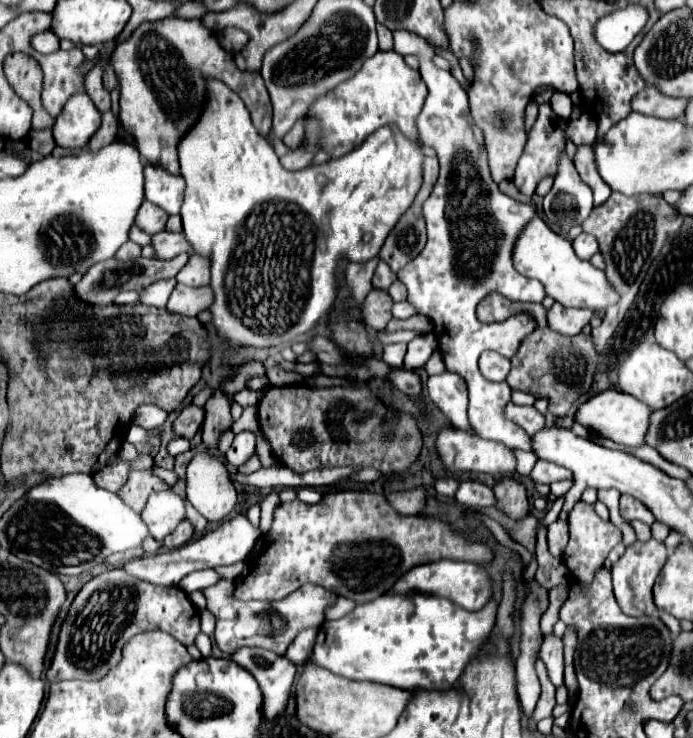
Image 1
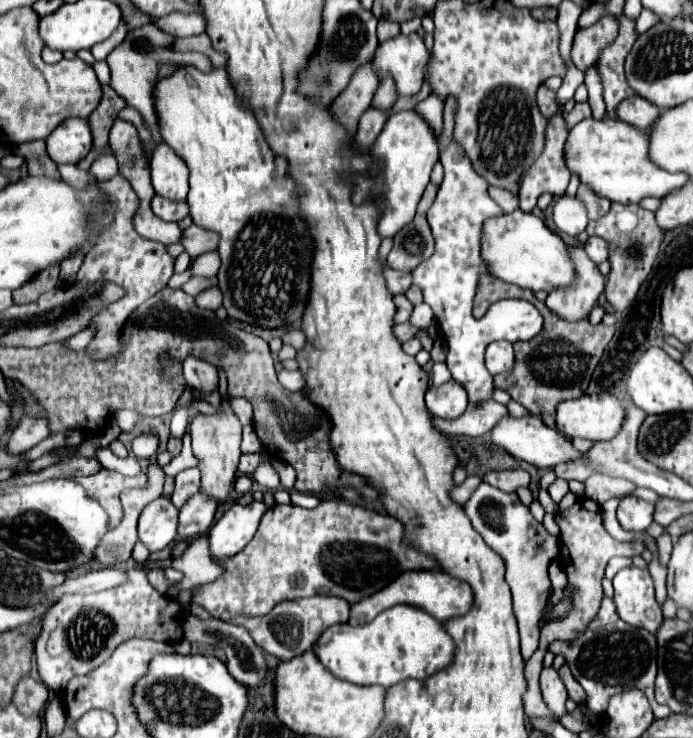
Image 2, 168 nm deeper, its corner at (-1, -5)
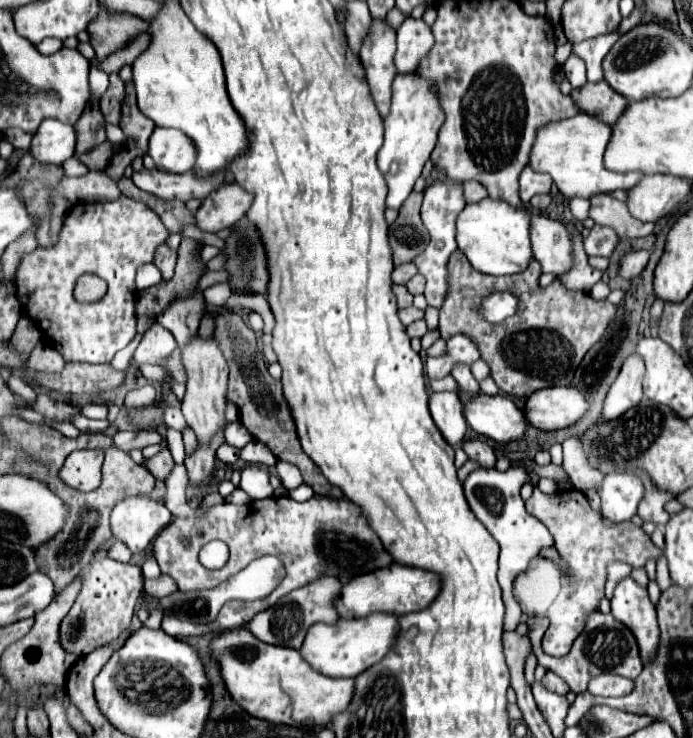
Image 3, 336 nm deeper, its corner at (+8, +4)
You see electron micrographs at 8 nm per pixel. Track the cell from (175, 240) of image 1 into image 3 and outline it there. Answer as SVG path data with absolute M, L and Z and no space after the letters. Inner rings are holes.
M237 182L221 186L219 190L211 192L197 210L197 228L203 232L219 232L231 228L247 214L251 200L253 196L237 186Z

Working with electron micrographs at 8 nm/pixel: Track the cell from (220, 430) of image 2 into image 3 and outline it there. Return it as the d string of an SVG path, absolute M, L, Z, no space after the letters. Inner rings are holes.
M195 334L187 348L181 348L181 364L187 374L187 390L183 396L183 416L187 424L195 430L199 442L207 442L219 428L225 426L225 392L227 392L227 360L215 342L215 338L201 338L201 334Z

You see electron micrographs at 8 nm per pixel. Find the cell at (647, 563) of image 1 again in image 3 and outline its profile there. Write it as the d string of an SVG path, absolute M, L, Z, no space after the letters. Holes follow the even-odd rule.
M631 576L617 584L615 596L611 600L611 614L625 624L639 644L639 654L643 662L655 660L655 650L659 646L659 626L655 606L651 604L647 590L641 588Z

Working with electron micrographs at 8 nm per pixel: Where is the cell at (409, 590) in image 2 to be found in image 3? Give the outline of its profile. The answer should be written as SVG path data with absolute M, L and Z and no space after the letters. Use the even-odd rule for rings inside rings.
M393 562L387 568L379 568L377 572L367 572L363 576L351 578L343 586L339 600L335 600L335 610L341 618L363 618L371 612L391 612L395 616L403 616L425 610L435 600L439 590L441 580L433 572Z

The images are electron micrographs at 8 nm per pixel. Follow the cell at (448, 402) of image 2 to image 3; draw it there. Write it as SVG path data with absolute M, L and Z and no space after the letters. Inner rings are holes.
M435 392L429 398L429 410L443 438L451 446L461 444L465 436L465 418L463 408L459 406L459 398L453 392Z

